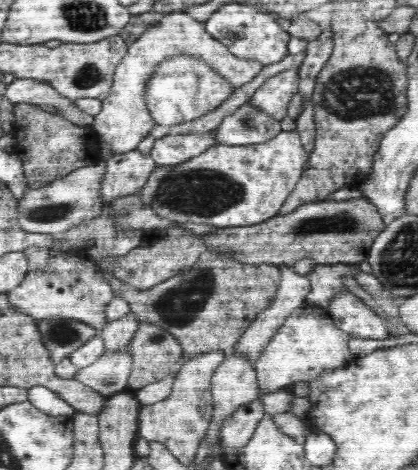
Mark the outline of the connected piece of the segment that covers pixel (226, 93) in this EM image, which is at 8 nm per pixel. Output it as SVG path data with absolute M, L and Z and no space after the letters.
M179 54L163 60L146 83L144 98L147 100L149 114L157 125L173 127L187 121L195 121L219 107L225 99L229 99L235 86L225 80L221 74L211 70L203 60Z

